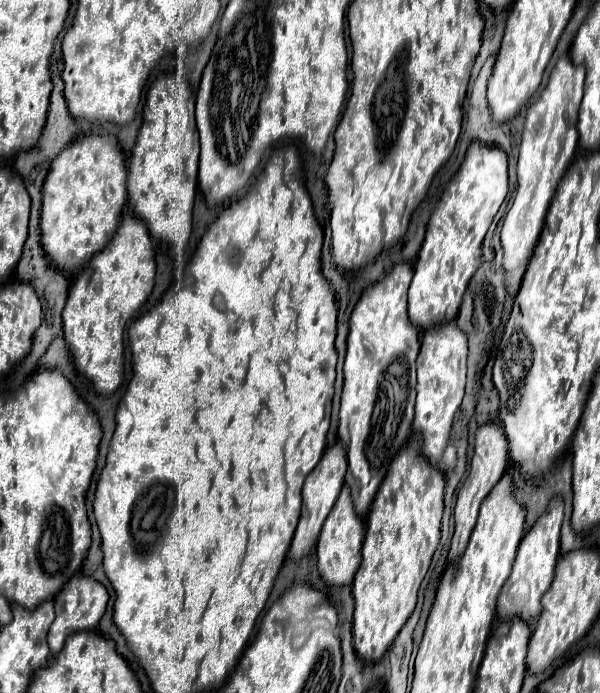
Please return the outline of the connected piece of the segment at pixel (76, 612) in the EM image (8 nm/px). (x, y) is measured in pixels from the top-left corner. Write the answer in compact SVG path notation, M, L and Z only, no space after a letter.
M74 576L64 588L62 592L54 598L56 602L56 618L50 626L50 632L48 632L48 646L50 646L50 652L56 656L62 648L64 648L64 642L66 642L66 636L72 634L72 632L78 632L78 630L96 630L100 618L104 616L106 612L106 606L108 606L108 590L104 588L104 584L100 584L98 580L90 578L90 576Z

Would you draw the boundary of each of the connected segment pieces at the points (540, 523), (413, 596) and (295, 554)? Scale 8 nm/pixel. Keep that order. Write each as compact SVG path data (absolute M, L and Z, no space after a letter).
M554 498L548 506L548 510L536 520L536 524L530 528L530 532L522 538L518 546L518 554L514 560L512 574L508 582L502 588L500 594L500 606L498 606L498 618L510 618L520 616L524 622L536 620L540 616L540 598L550 588L554 578L554 568L560 556L560 524L564 514L564 502L562 498Z
M410 440L400 450L400 456L392 460L392 468L388 468L388 476L372 502L366 520L364 558L352 586L356 600L354 648L364 662L378 662L388 652L400 628L416 608L420 584L440 540L444 486L444 474L432 468L432 464L424 464L424 460L416 456L416 444Z
M336 442L334 446L330 446L330 448L324 452L324 456L322 456L322 460L318 462L318 466L308 474L308 478L306 478L306 482L304 482L304 490L302 490L304 508L302 508L302 516L300 516L300 522L298 522L298 528L296 528L292 546L290 546L290 554L288 554L290 560L300 562L300 560L310 552L310 548L318 542L322 524L324 524L326 516L330 514L330 510L332 510L332 506L334 506L340 490L342 490L346 468L348 468L348 460L346 460L344 446L342 446L340 442Z

